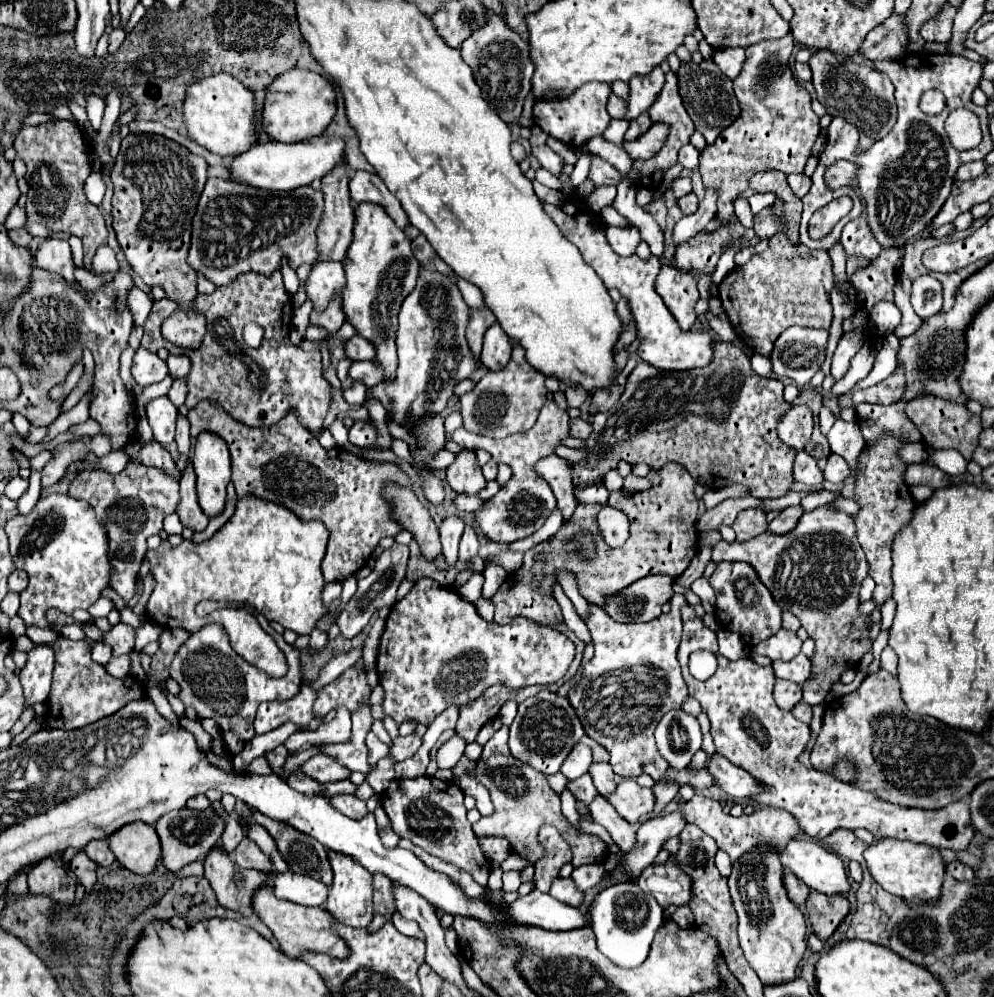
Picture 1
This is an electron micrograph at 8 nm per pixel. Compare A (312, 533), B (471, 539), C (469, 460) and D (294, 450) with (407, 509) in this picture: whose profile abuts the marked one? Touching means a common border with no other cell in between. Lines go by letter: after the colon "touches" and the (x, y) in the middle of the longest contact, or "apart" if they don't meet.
A: apart
B: apart
C: apart
D: touches (391, 501)

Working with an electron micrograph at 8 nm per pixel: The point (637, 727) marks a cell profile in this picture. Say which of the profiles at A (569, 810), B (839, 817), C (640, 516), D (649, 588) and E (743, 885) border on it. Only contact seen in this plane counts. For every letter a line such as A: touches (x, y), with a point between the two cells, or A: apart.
A: apart
B: touches (677, 650)
C: touches (596, 605)
D: touches (629, 622)
E: apart

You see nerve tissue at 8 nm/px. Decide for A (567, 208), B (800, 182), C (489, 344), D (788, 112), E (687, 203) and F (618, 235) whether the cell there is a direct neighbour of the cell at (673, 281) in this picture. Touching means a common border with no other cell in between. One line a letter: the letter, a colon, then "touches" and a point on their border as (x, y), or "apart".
A: touches (666, 305)
B: apart
C: apart
D: touches (681, 270)
E: apart
F: apart

